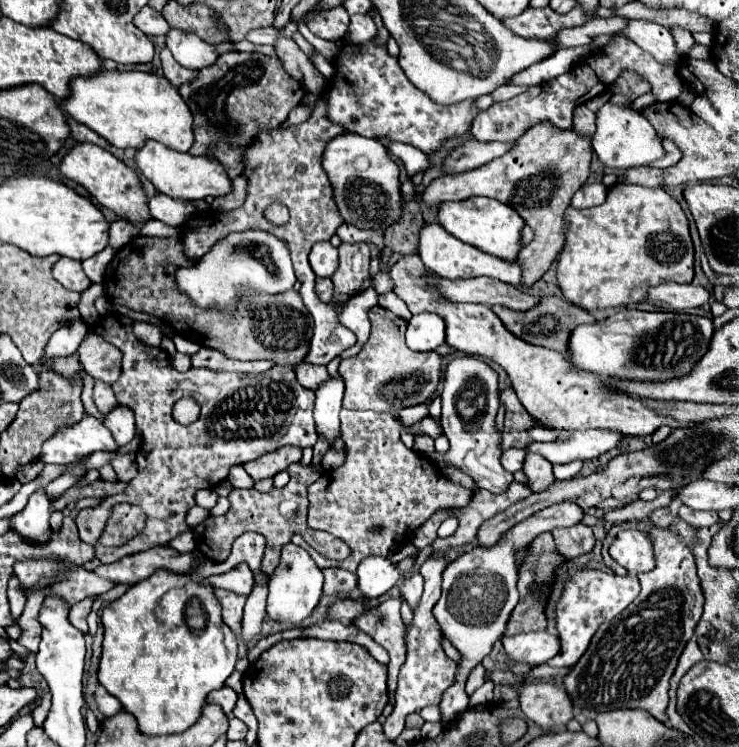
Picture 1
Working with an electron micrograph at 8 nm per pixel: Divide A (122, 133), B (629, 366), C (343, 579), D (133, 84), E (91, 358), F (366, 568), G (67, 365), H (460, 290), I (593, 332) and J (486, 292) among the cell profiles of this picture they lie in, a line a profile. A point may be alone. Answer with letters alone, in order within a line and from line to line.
A D
B I
C
E
F
G
H J

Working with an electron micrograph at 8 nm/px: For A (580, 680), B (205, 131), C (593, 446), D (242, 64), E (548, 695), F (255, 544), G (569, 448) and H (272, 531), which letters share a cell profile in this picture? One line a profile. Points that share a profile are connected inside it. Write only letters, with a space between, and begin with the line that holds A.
A
B D
C G
E
F
H

